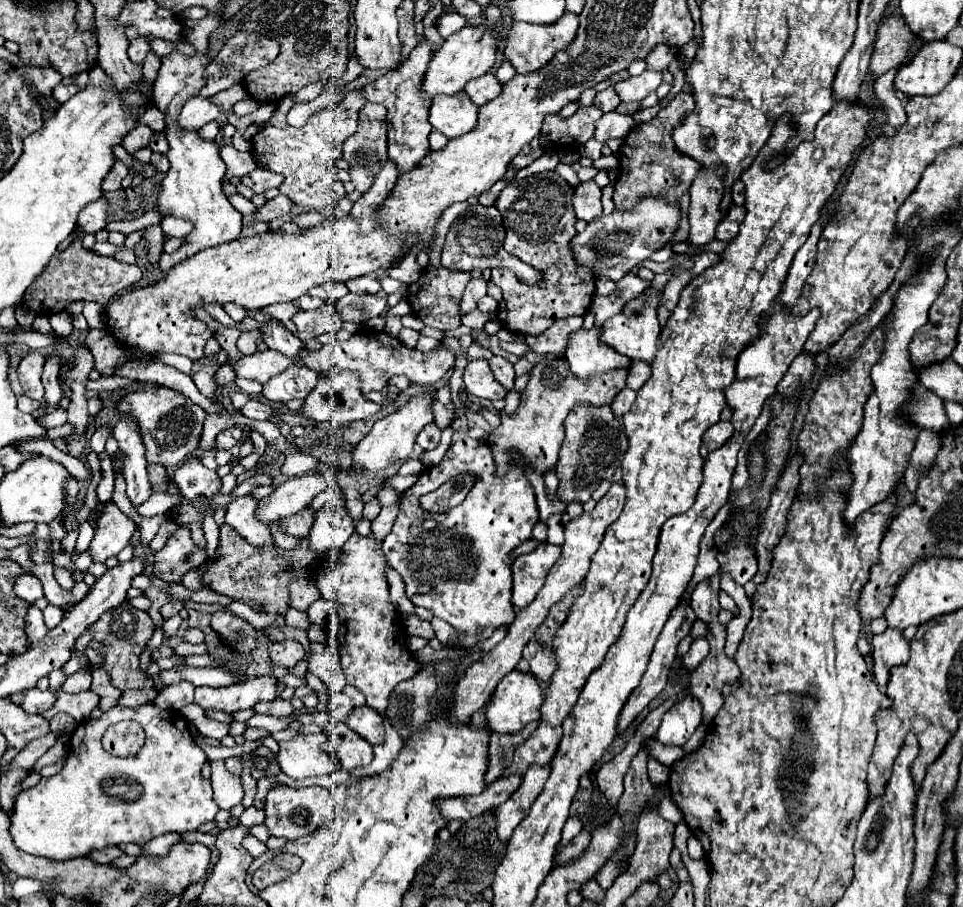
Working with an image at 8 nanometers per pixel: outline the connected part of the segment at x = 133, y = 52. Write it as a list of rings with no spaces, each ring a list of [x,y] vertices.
[[[139,37],[139,39],[133,39],[129,43],[128,50],[129,58],[131,61],[135,61],[135,63],[143,63],[143,59],[147,57],[147,53],[149,53],[149,39],[145,37]]]

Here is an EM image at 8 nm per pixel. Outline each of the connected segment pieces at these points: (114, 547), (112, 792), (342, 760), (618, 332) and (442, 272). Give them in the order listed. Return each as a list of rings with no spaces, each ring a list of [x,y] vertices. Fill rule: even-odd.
[[[107,503],[103,509],[103,515],[99,517],[99,527],[95,531],[95,537],[91,541],[89,553],[93,561],[105,563],[109,557],[117,555],[135,533],[135,523],[119,511],[113,503]]]
[[[153,703],[141,705],[137,709],[131,707],[113,707],[99,719],[89,719],[77,725],[69,741],[69,755],[63,769],[53,777],[43,777],[31,789],[23,789],[13,807],[11,815],[11,837],[15,845],[31,855],[41,855],[47,859],[75,859],[85,857],[95,849],[105,849],[109,845],[119,843],[137,843],[145,845],[153,837],[163,833],[185,833],[195,831],[199,825],[213,821],[219,807],[213,801],[211,779],[201,775],[201,767],[207,761],[207,755],[201,747],[195,745],[189,723],[179,711],[165,711]],[[131,719],[143,725],[147,733],[147,741],[137,755],[119,759],[107,753],[101,745],[101,737],[109,725]]]
[[[343,723],[335,725],[333,733],[323,743],[323,751],[329,753],[347,771],[365,767],[373,761],[371,743],[367,743],[363,737],[355,735],[355,731],[351,731]]]
[[[649,287],[645,293],[645,309],[641,309],[635,317],[627,317],[625,313],[617,313],[603,323],[603,343],[613,347],[617,353],[623,353],[629,359],[639,359],[645,363],[653,363],[655,343],[659,337],[659,291]]]
[[[427,265],[423,271],[421,271],[421,277],[409,285],[409,291],[407,291],[407,301],[413,309],[413,313],[429,327],[435,327],[435,329],[441,329],[441,331],[451,331],[451,329],[457,329],[461,325],[461,295],[463,295],[463,289],[465,285],[471,280],[472,276],[469,272],[453,271],[453,269],[447,269],[447,267],[431,267]]]

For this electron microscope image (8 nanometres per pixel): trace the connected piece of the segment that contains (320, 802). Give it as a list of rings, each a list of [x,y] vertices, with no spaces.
[[[277,785],[269,791],[267,803],[265,803],[265,827],[273,837],[285,837],[289,841],[299,839],[303,835],[313,833],[321,823],[321,807],[331,799],[331,791],[325,787],[303,787],[303,789],[293,789],[287,785]]]

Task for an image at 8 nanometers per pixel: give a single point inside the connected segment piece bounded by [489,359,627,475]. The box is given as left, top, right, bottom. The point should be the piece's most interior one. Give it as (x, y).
(536, 430)

